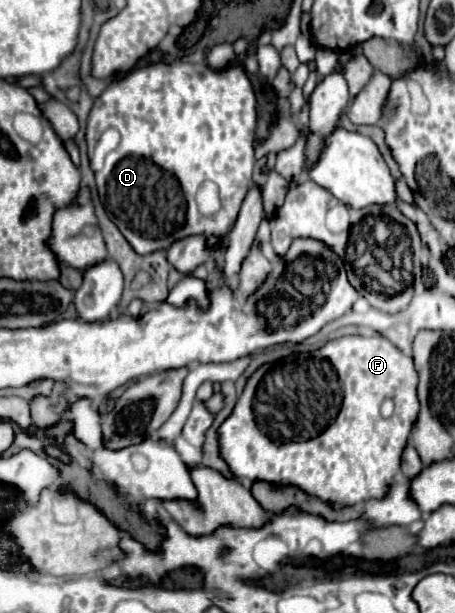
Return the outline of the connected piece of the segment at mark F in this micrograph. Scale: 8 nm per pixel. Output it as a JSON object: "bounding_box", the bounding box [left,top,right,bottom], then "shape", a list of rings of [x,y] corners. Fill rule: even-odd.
{"bounding_box":[217,335,419,507],"shape":[[[349,335],[349,337],[339,337],[333,341],[327,341],[321,349],[313,351],[313,353],[299,353],[293,357],[285,357],[267,365],[261,365],[245,383],[245,389],[241,393],[241,397],[237,399],[231,415],[223,421],[223,425],[217,429],[219,433],[219,455],[223,457],[223,461],[229,465],[231,473],[235,477],[245,477],[251,483],[253,481],[265,481],[277,487],[287,487],[293,485],[301,491],[305,491],[307,495],[315,495],[321,501],[329,503],[331,507],[347,507],[347,505],[355,505],[361,501],[369,501],[369,499],[383,499],[389,491],[389,485],[393,481],[393,477],[399,473],[401,469],[401,453],[407,445],[409,433],[417,421],[419,415],[419,401],[417,401],[417,371],[413,367],[413,359],[403,355],[387,337],[383,335],[375,335],[375,337],[363,337],[363,335]],[[385,399],[393,399],[395,403],[395,413],[389,419],[383,419],[379,413],[379,407]]]}

